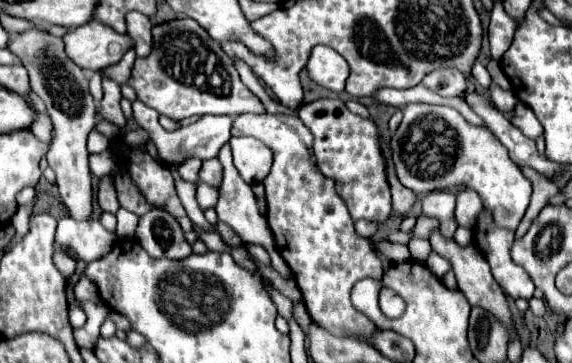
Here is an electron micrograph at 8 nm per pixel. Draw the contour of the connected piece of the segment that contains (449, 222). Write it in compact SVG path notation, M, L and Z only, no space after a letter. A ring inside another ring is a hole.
M431 192L423 198L423 214L441 220L441 234L445 238L453 238L457 228L453 220L453 210L455 210L453 192Z

